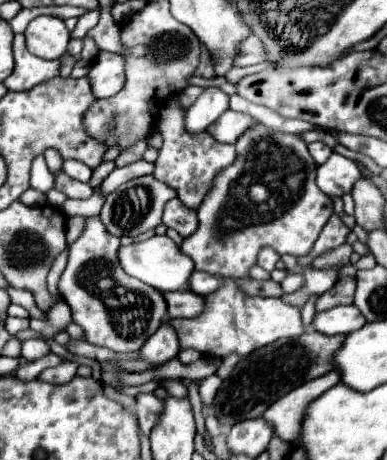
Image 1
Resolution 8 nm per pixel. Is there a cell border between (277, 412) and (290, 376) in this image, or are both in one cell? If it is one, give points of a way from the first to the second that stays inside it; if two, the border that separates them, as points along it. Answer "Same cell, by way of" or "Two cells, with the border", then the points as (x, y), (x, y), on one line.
Two cells, with the border (262, 417), (265, 410), (273, 402), (287, 394), (287, 392), (334, 369)

